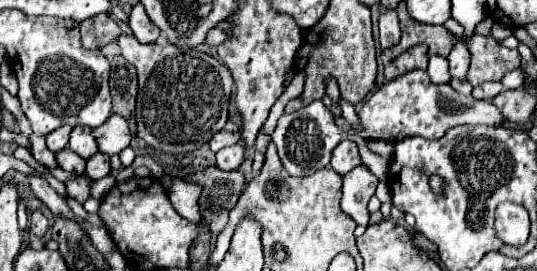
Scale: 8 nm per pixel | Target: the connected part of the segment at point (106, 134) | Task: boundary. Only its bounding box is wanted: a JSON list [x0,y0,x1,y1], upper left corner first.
[92,114,130,156]

